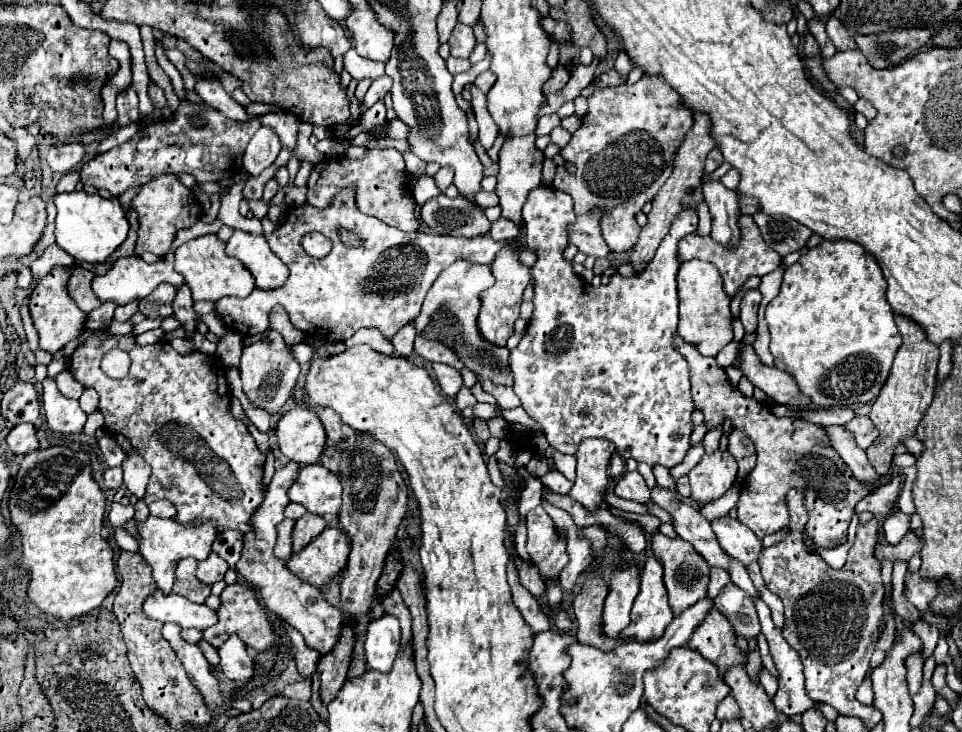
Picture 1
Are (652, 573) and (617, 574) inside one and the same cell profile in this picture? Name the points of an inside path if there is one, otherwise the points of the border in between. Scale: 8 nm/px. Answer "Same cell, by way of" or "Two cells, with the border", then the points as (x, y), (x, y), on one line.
Two cells, with the border (619, 638), (631, 623), (631, 610), (639, 593), (641, 576)

